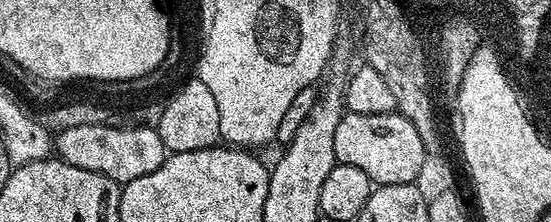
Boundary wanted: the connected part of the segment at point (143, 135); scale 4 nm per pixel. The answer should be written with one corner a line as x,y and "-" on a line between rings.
115,124
71,126
56,133
55,152
65,163
103,174
118,186
143,178
143,174
151,174
151,170
159,170
167,155
163,138
159,138
156,127
134,128

